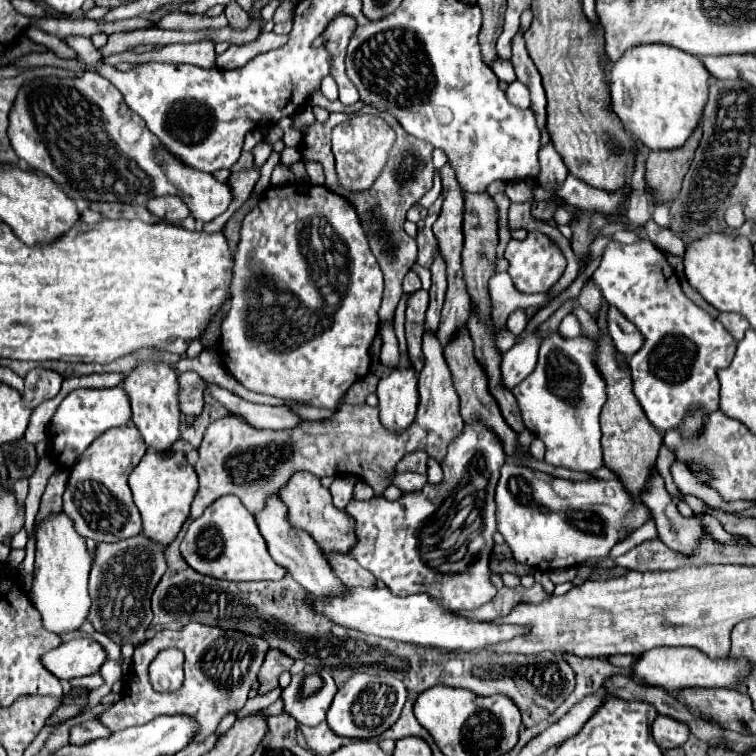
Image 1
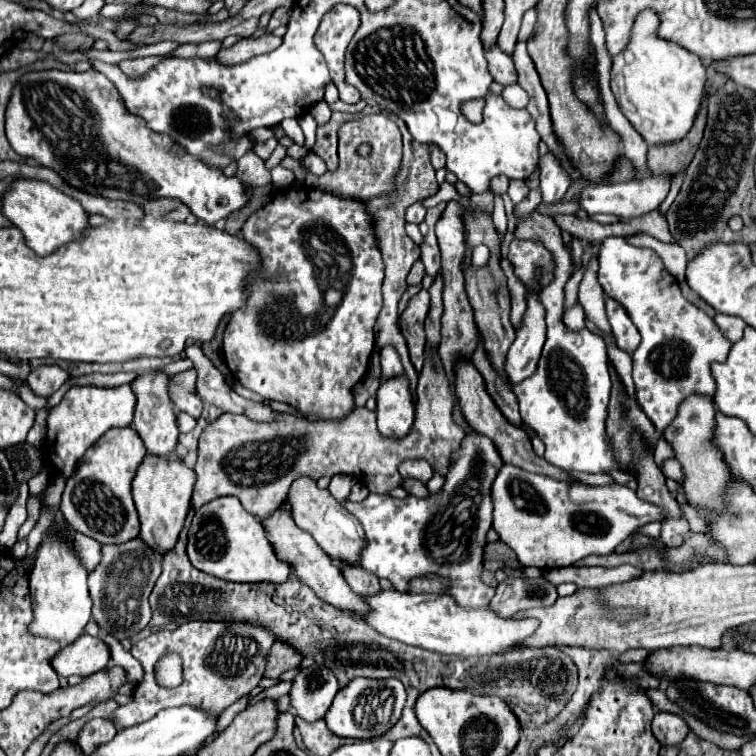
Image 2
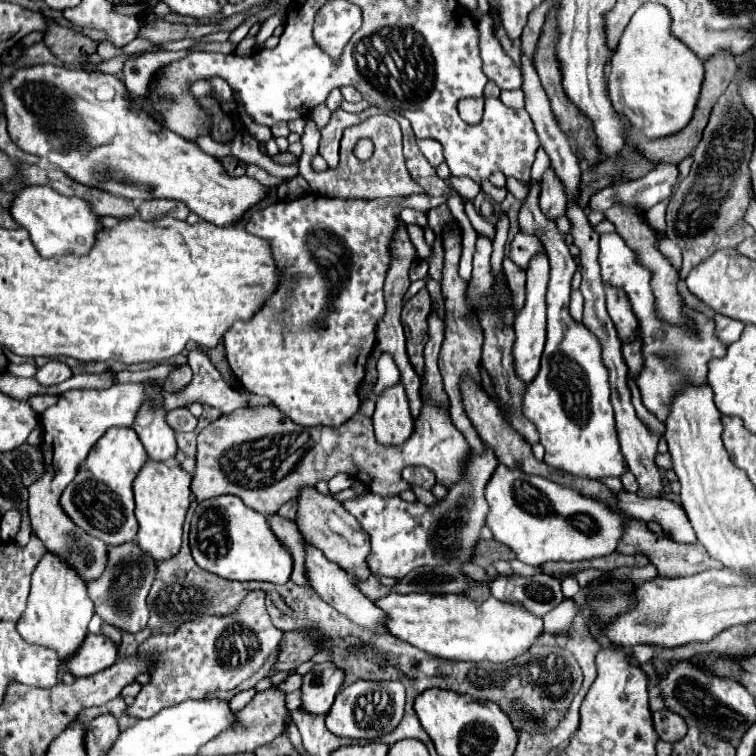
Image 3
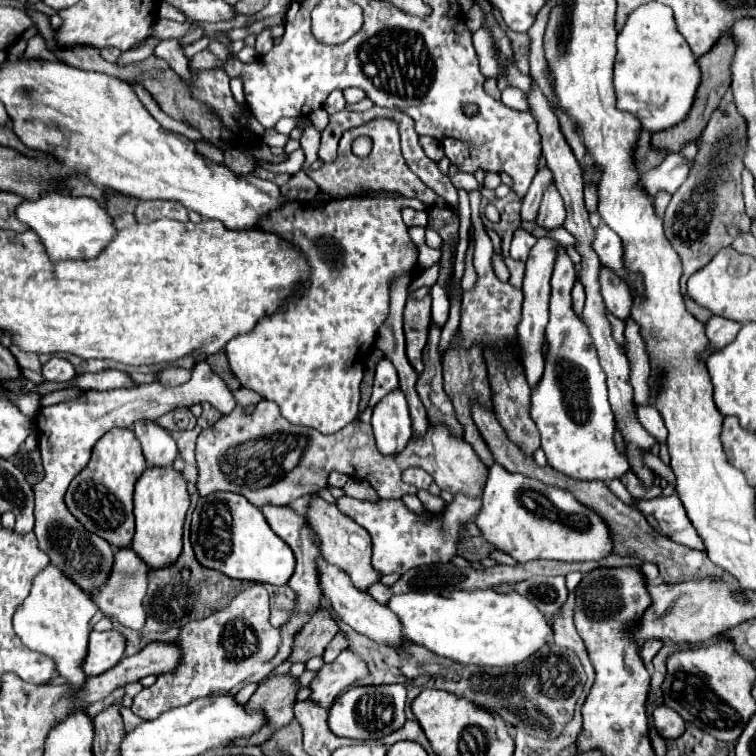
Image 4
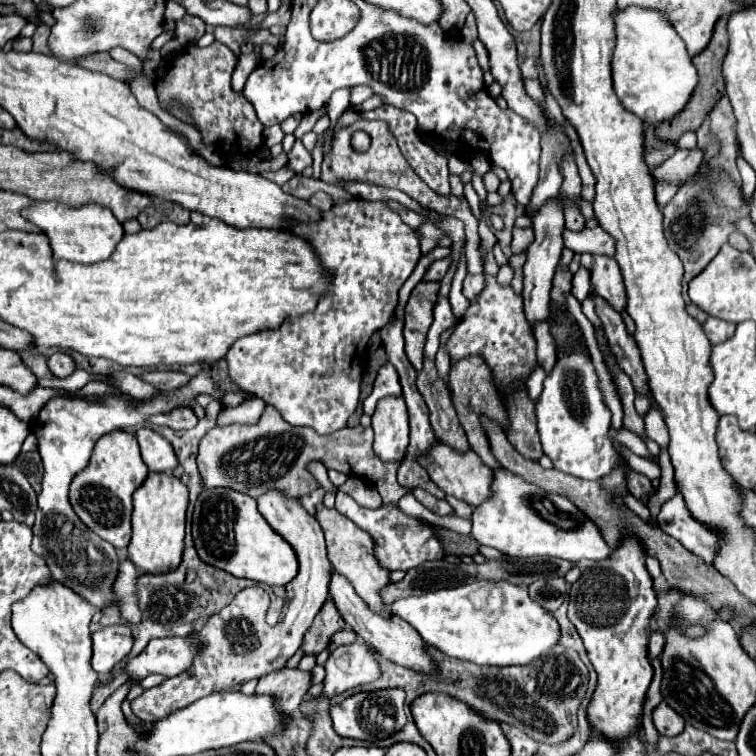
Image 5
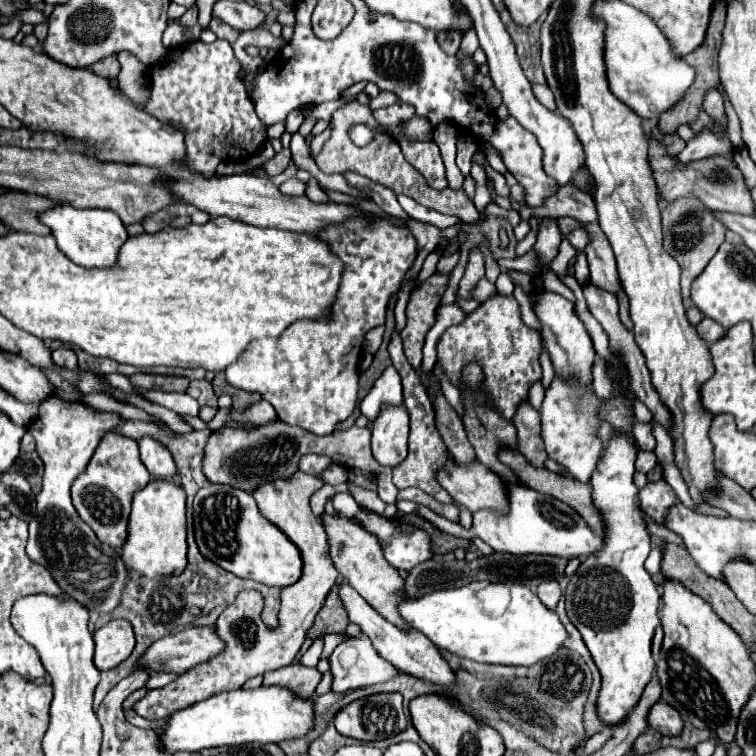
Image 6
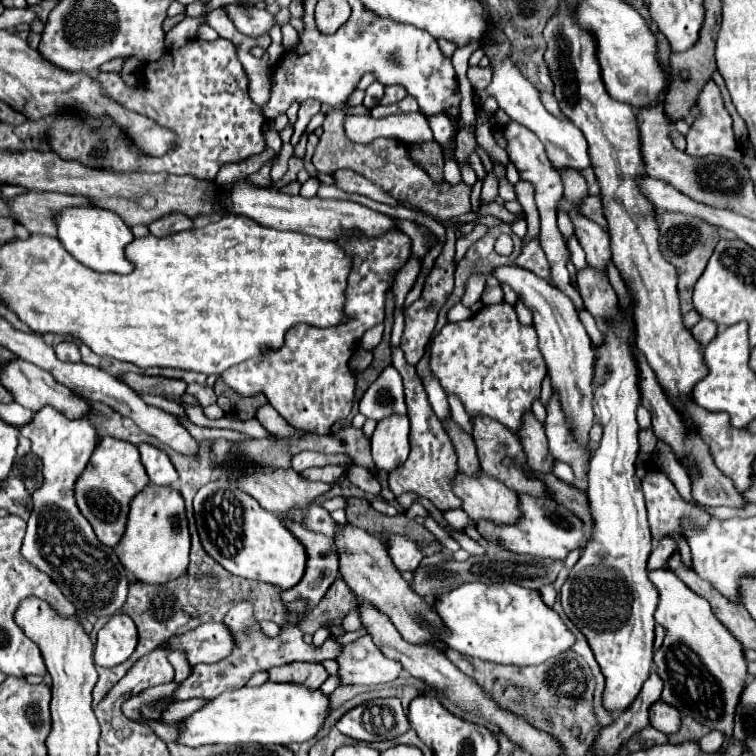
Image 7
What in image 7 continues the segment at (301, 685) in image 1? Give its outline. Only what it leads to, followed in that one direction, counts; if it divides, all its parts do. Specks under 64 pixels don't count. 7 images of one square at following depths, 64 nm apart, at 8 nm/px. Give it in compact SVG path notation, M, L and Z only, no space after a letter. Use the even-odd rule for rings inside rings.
M368 634L350 644L344 644L336 662L340 686L390 684L400 676L402 670L400 662L392 662L390 658L386 658Z

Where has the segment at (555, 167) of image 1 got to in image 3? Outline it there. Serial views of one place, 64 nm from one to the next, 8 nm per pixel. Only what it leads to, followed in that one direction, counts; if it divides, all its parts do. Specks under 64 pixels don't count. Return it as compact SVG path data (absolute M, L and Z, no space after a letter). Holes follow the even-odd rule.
M548 168L542 176L542 192L540 192L540 210L556 220L566 212L566 194L564 194L564 184L560 178L556 178L556 172Z

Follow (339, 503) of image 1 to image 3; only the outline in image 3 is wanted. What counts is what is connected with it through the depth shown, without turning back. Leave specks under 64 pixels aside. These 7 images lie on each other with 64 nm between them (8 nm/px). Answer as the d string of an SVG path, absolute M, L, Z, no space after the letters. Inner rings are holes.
M336 474L328 481L328 488L330 488L330 494L336 494L336 492L350 488L352 484L354 484L354 480L348 474Z

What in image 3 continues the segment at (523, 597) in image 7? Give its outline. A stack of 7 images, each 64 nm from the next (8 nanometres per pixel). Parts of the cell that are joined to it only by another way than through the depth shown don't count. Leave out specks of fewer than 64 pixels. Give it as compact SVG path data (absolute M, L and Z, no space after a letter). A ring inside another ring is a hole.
M390 592L386 598L378 598L376 606L384 612L382 624L392 636L448 660L508 662L524 654L542 634L542 618L530 614L522 606L504 604L494 596L476 606L462 594Z

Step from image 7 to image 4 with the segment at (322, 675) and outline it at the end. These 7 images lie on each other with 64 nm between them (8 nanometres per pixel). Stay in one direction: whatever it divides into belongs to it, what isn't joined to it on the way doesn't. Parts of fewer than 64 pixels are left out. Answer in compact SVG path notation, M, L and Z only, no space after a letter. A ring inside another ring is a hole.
M290 674L274 676L268 682L260 684L258 690L252 694L252 698L246 702L246 706L248 710L264 710L268 722L260 728L258 734L250 734L248 738L238 738L228 746L260 746L262 742L270 740L276 730L280 730L294 718L292 708L296 692L298 692L296 678L292 678Z

